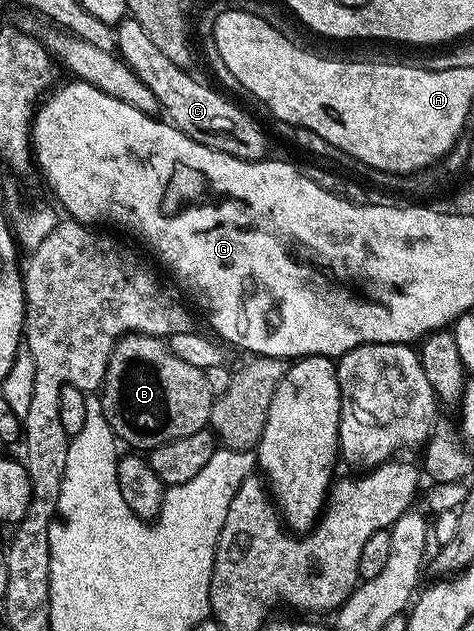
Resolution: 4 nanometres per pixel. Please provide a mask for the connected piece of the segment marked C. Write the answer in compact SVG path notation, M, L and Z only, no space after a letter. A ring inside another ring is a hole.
M131 18L121 20L114 28L116 33L116 52L125 64L150 86L157 105L164 108L163 115L182 134L194 138L202 146L210 146L222 154L230 154L243 160L263 160L269 155L268 140L260 129L260 124L252 116L247 116L236 104L231 104L220 92L215 92L208 84L195 80L191 71L178 67L158 46L154 46L150 34L138 26ZM168 115L168 116L167 116Z

